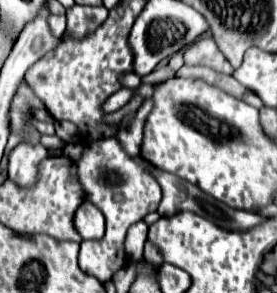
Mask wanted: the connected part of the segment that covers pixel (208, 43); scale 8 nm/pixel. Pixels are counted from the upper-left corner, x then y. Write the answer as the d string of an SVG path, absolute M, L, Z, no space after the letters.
M208 35L200 37L198 43L188 45L184 49L184 65L206 65L206 67L226 73L226 75L234 73L232 65L226 61L226 57L222 55L222 51L214 43L214 39Z

